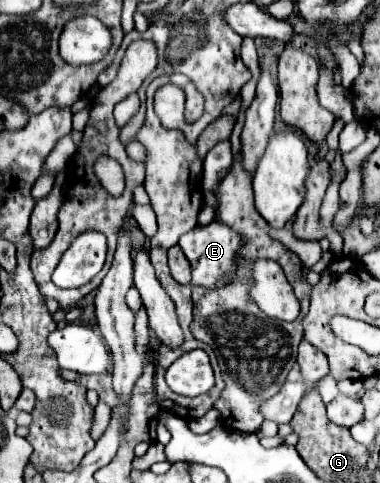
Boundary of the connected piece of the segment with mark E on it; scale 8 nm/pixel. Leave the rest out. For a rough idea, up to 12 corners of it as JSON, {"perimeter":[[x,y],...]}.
{"perimeter":[[220,220],[196,224],[178,246],[192,264],[190,286],[236,280],[244,236]]}

